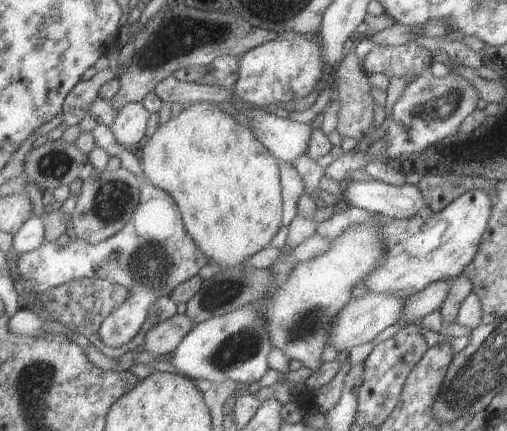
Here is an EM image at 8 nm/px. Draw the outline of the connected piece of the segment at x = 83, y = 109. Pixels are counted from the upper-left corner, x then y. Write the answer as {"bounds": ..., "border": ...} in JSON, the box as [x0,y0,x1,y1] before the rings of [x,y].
{"bounds":[62,67,123,127],"border":[[[108,67],[100,70],[92,78],[82,80],[72,89],[65,99],[62,123],[67,127],[80,124],[91,111],[92,102],[98,97],[100,88],[108,80],[120,77],[123,72],[120,68],[116,68],[114,71]]]}

